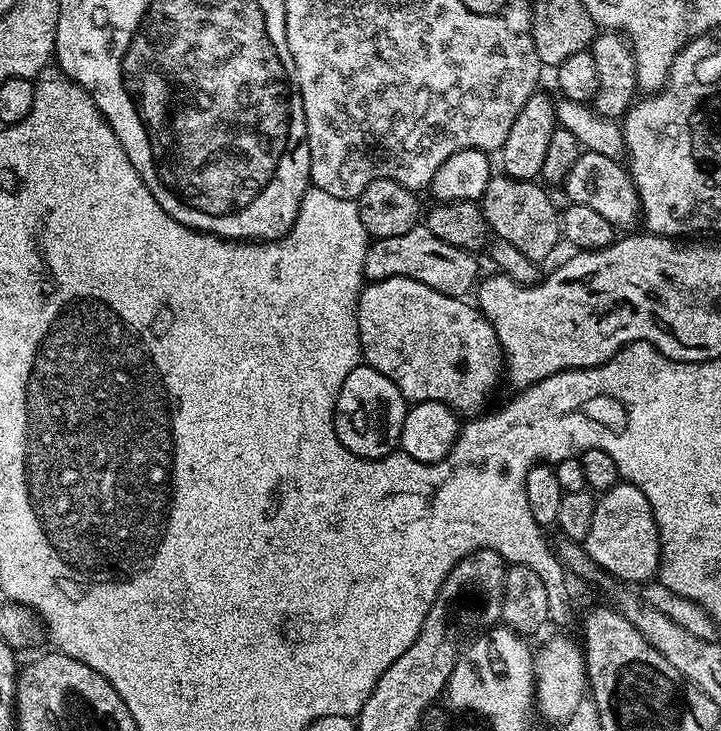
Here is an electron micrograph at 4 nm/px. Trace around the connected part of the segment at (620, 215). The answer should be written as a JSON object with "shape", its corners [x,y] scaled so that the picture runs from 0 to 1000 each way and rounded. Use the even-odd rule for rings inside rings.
{"shape":[[[814,205],[806,207],[796,227],[791,227],[788,242],[782,245],[779,253],[779,261],[789,268],[786,272],[792,278],[818,282],[818,287],[835,293],[835,298],[840,298],[840,304],[846,304],[850,313],[877,315],[881,313],[877,312],[881,306],[889,305],[888,267],[870,228],[860,219],[847,219],[836,211],[824,211]]]}

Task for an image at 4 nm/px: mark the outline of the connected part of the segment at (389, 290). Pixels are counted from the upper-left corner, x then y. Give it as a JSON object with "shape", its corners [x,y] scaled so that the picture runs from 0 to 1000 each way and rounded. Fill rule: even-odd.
{"shape":[[[548,378],[546,380],[517,383],[506,387],[505,393],[499,397],[497,419],[494,420],[497,457],[499,458],[499,484],[503,497],[512,503],[524,506],[535,517],[541,517],[541,523],[546,523],[546,528],[552,528],[552,534],[559,539],[562,549],[578,553],[592,547],[596,550],[613,550],[620,558],[627,560],[634,566],[642,566],[642,564],[655,564],[649,566],[670,565],[678,557],[678,554],[675,555],[677,546],[681,544],[682,535],[688,531],[688,524],[696,520],[696,483],[691,462],[685,457],[685,446],[680,446],[680,440],[667,430],[664,420],[659,415],[650,413],[648,416],[649,413],[648,409],[635,405],[620,405],[607,397],[596,397],[596,391],[562,378]]]}

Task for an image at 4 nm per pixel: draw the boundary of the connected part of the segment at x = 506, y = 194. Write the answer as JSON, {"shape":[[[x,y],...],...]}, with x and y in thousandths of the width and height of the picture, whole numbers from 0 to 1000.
{"shape":[[[688,238],[663,275],[678,313],[692,327],[724,342],[730,353],[745,358],[755,358],[770,342],[771,332],[778,332],[779,328],[774,285],[766,280],[764,271],[753,260],[756,261],[743,246],[714,246],[712,241]]]}

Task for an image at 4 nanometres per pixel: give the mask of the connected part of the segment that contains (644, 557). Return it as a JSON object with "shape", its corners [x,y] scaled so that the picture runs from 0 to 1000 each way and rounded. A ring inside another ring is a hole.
{"shape":[[[861,659],[828,683],[824,715],[809,746],[842,787],[860,796],[899,796],[911,787],[915,774],[915,726],[896,676],[885,665]]]}

